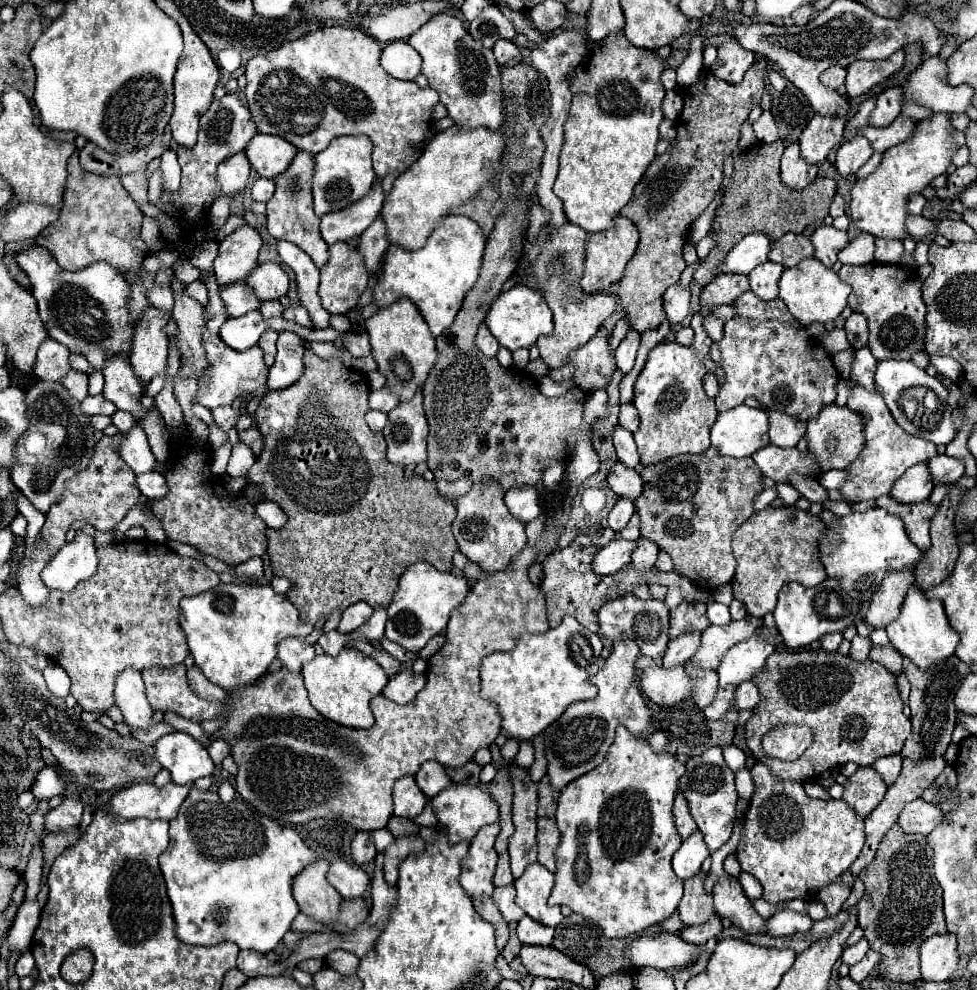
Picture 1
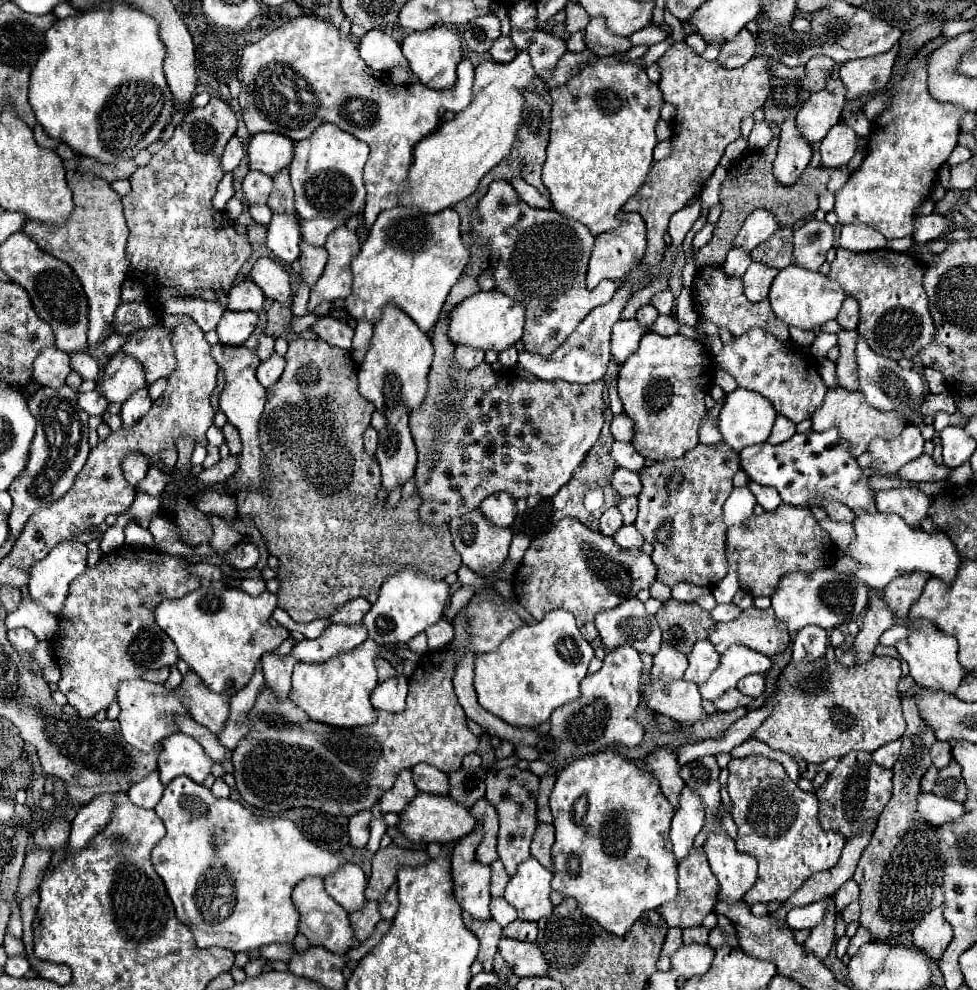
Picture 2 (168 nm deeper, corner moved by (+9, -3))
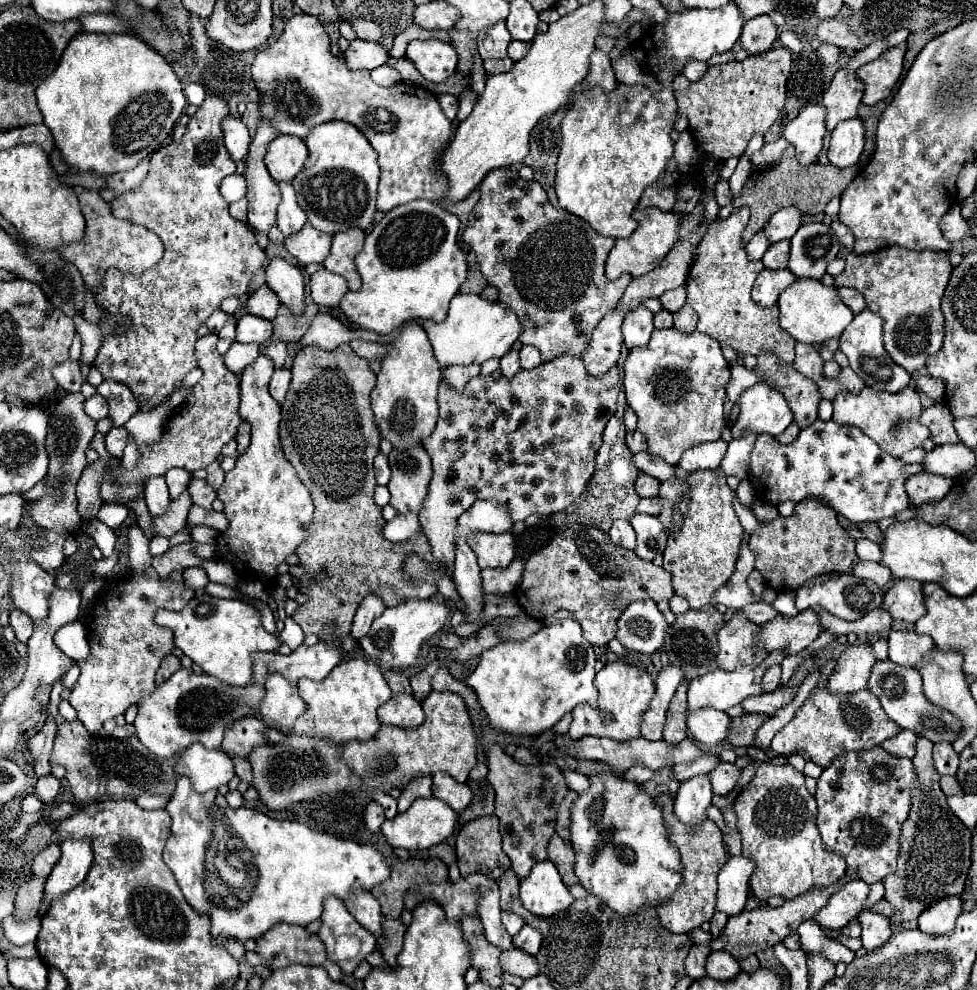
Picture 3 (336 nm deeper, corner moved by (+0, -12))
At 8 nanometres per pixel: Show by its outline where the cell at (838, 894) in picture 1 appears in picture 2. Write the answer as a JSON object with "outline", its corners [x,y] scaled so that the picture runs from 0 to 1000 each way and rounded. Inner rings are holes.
{"outline":[[[852,914],[843,926],[843,930],[829,940],[829,946],[823,951],[821,959],[829,965],[835,965],[839,971],[847,967],[850,957],[854,955],[854,928],[856,928],[856,916]]]}

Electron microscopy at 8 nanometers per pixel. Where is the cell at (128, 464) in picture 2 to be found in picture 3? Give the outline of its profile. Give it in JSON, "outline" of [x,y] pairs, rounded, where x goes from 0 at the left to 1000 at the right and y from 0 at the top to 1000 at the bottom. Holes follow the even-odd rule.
{"outline":[[[163,481],[163,483],[153,483],[148,487],[148,507],[150,507],[150,513],[155,517],[155,521],[165,521],[169,519],[169,515],[173,513],[173,497],[171,497],[171,489],[169,489],[169,483]]]}

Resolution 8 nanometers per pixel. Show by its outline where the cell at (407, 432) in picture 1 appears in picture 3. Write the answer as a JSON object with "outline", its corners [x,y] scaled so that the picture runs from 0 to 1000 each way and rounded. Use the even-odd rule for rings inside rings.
{"outline":[[[419,448],[415,453],[402,453],[398,457],[400,485],[396,489],[400,497],[400,511],[415,519],[417,515],[431,515],[441,485],[441,465],[431,448]]]}

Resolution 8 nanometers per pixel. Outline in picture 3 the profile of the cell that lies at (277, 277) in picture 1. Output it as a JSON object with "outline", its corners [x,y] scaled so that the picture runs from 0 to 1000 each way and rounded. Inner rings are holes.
{"outline":[[[279,261],[271,271],[271,279],[273,289],[286,299],[288,307],[292,307],[300,319],[308,319],[312,313],[308,273],[290,261]]]}

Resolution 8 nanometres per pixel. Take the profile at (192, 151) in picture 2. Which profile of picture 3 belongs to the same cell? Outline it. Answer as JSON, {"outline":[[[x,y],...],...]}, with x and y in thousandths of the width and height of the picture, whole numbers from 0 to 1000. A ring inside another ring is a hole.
{"outline":[[[212,97],[200,117],[193,121],[187,139],[181,145],[173,145],[157,154],[150,180],[140,190],[124,196],[114,204],[116,216],[120,220],[132,220],[134,224],[153,230],[165,240],[169,251],[167,261],[144,279],[113,271],[105,283],[105,293],[99,299],[99,307],[110,315],[110,319],[103,323],[110,333],[114,333],[124,323],[134,323],[134,331],[128,337],[110,339],[95,370],[103,374],[107,384],[128,386],[142,402],[144,414],[157,414],[169,406],[177,394],[181,394],[187,380],[202,370],[198,354],[202,331],[208,329],[210,323],[224,311],[228,301],[249,299],[259,275],[271,267],[271,255],[263,248],[261,234],[253,230],[251,224],[238,222],[234,218],[234,206],[224,194],[226,182],[241,176],[241,166],[230,149],[226,129],[226,123],[232,115],[234,107],[230,101]]]}

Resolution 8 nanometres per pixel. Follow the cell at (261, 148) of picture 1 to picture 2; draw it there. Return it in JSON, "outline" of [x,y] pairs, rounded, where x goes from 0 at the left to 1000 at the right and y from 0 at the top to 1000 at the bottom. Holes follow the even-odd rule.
{"outline":[[[262,134],[254,146],[256,171],[272,177],[282,177],[297,167],[301,159],[299,140],[282,134]]]}

